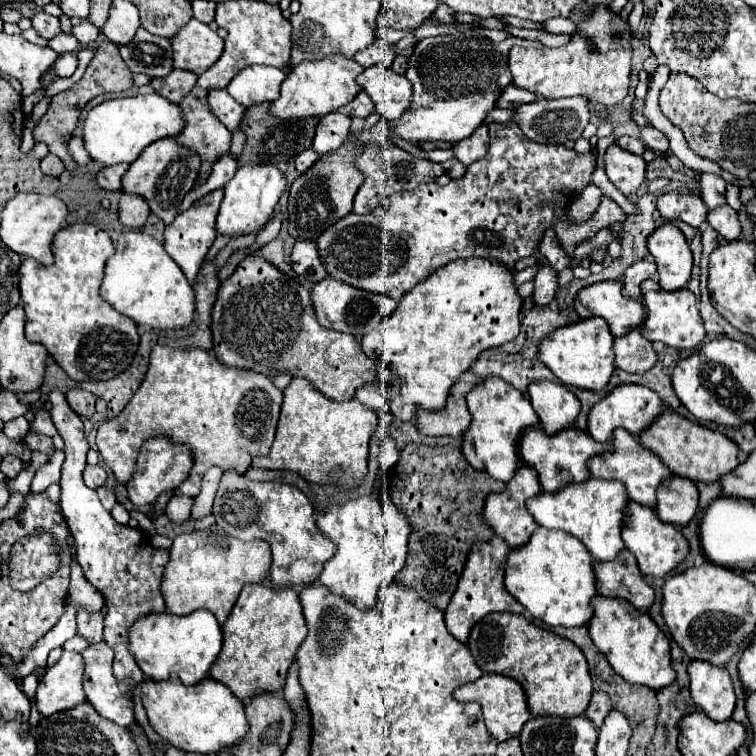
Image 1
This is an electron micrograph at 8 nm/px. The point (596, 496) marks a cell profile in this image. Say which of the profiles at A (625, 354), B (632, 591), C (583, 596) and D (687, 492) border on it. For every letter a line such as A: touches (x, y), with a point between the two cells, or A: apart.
A: apart
B: touches (611, 559)
C: touches (574, 537)
D: apart

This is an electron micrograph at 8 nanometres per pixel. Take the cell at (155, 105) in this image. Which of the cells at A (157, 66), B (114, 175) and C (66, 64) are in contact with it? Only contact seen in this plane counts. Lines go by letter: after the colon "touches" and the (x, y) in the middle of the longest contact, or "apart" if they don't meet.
A: apart
B: touches (116, 164)
C: apart

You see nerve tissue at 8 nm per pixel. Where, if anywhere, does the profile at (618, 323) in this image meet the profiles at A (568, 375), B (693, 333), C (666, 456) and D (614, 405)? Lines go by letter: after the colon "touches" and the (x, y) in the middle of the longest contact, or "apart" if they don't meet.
A: touches (602, 319)
B: touches (645, 312)
C: apart
D: apart

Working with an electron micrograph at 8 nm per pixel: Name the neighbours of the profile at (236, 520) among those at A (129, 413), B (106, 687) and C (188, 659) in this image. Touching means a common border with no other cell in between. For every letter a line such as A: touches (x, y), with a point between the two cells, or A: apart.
A: touches (233, 470)
B: apart
C: apart

